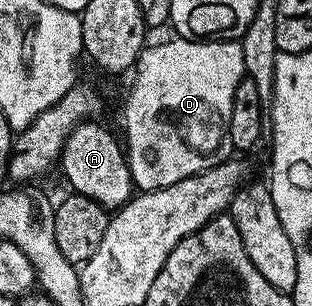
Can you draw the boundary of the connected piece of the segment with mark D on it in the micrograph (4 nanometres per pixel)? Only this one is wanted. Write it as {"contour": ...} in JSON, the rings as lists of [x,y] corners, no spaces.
{"contour":[[[172,38],[166,43],[157,43],[154,47],[149,45],[142,50],[135,64],[137,76],[133,79],[129,100],[125,103],[123,143],[127,148],[129,172],[138,192],[175,185],[175,181],[183,181],[183,177],[203,173],[224,163],[235,151],[229,132],[231,105],[235,101],[235,89],[239,89],[239,81],[246,78],[240,42],[231,39],[202,41]]]}

